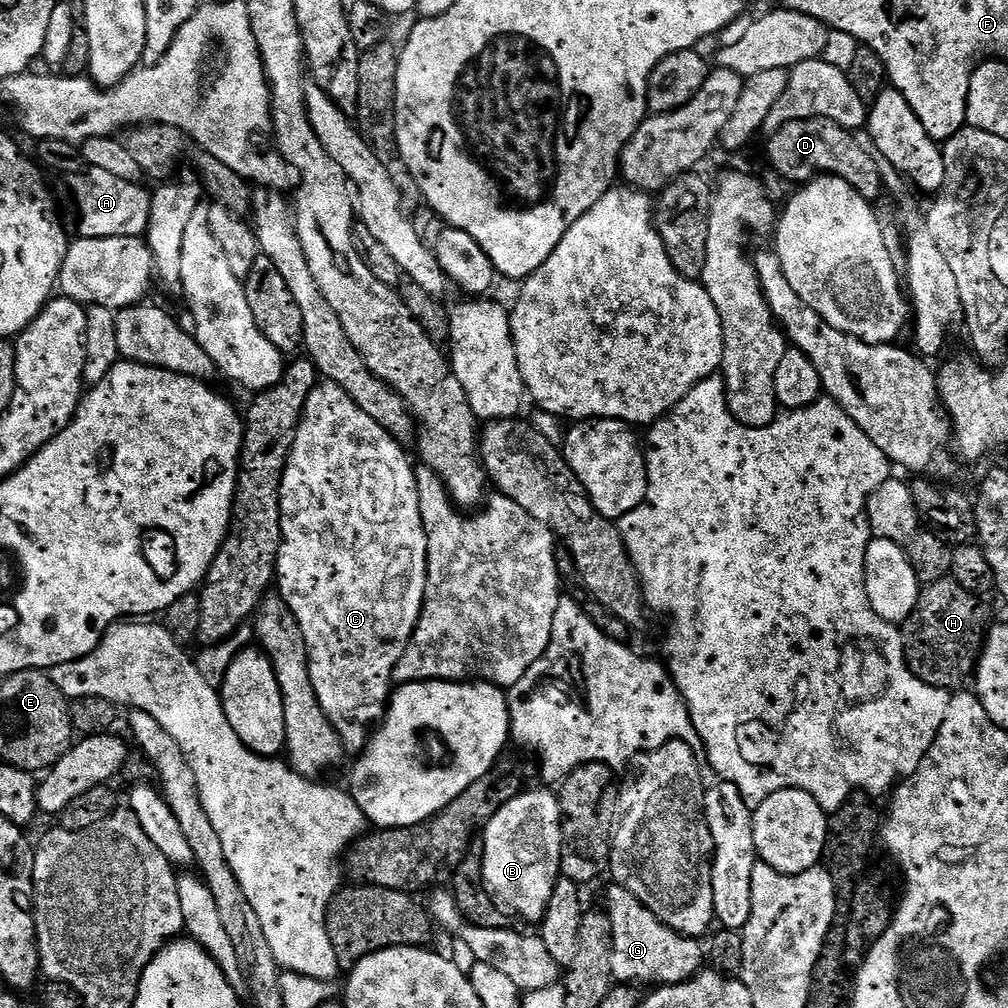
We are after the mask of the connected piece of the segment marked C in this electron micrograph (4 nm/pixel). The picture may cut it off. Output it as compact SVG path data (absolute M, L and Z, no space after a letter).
M320 382L310 394L310 398L306 398L304 413L296 431L292 453L288 456L288 465L280 487L280 521L284 542L280 545L280 553L276 556L274 584L278 589L278 595L284 599L302 630L302 638L306 642L308 651L308 669L314 686L314 694L326 718L330 718L334 730L340 735L344 751L348 754L363 752L378 722L383 720L388 701L394 691L392 679L394 668L398 666L414 634L424 605L426 574L428 573L428 543L420 513L422 489L418 483L417 469L412 469L412 464L404 452L407 452L405 445L399 444L391 434L384 432L382 426L378 426L378 422L374 422L374 418L367 416L358 407L358 402L354 402L354 398L350 398L350 394L342 390L342 386L331 382Z

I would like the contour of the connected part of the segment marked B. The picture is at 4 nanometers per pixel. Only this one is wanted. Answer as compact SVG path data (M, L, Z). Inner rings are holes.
M525 790L520 795L515 796L510 802L506 802L506 806L502 806L502 810L498 810L498 814L494 814L494 818L490 818L490 822L482 829L482 840L484 836L484 845L482 851L484 854L484 887L488 893L492 895L493 900L499 902L509 913L521 916L524 920L533 920L539 922L543 920L546 914L546 906L550 906L550 894L554 894L554 886L561 880L562 873L560 871L560 859L562 858L562 818L560 817L560 802L557 793L552 790L544 790L548 792L531 792Z

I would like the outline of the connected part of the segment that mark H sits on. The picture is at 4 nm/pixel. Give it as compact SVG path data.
M951 578L929 584L921 591L918 606L914 606L910 618L906 618L900 628L904 656L908 659L910 670L918 679L935 688L960 690L967 685L964 684L967 680L969 683L975 677L980 655L984 653L984 638L990 627L984 603L981 597L970 594L970 590L962 590L962 586L958 586L958 582Z

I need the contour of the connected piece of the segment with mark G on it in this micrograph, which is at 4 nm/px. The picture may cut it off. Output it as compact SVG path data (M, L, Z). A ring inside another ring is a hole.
M613 883L608 892L606 911L612 927L610 970L613 981L629 986L681 984L695 976L706 964L706 948L699 939L681 936L668 928L630 890Z

